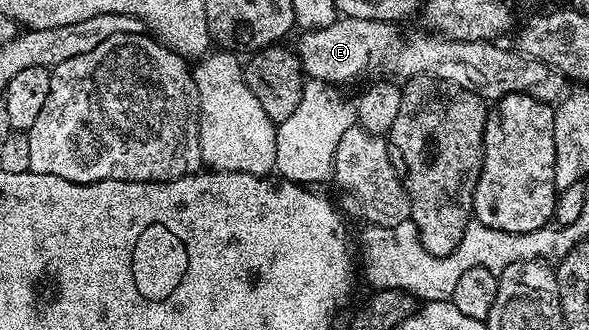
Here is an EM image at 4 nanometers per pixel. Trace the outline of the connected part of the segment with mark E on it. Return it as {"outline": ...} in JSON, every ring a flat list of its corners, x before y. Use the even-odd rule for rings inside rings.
{"outline":[[338,18,330,26,309,28,301,31,300,41,294,44,296,57,300,59,305,77,320,79,324,83,343,86,347,80,368,72,371,68,386,68,393,77,429,76,462,86,478,94,485,102,501,100,506,94,530,94,556,102,565,95,566,77,558,69,511,47,499,48,499,43,479,40,462,42,447,40,427,30,420,32,399,32,395,23,387,20,366,18]]}

